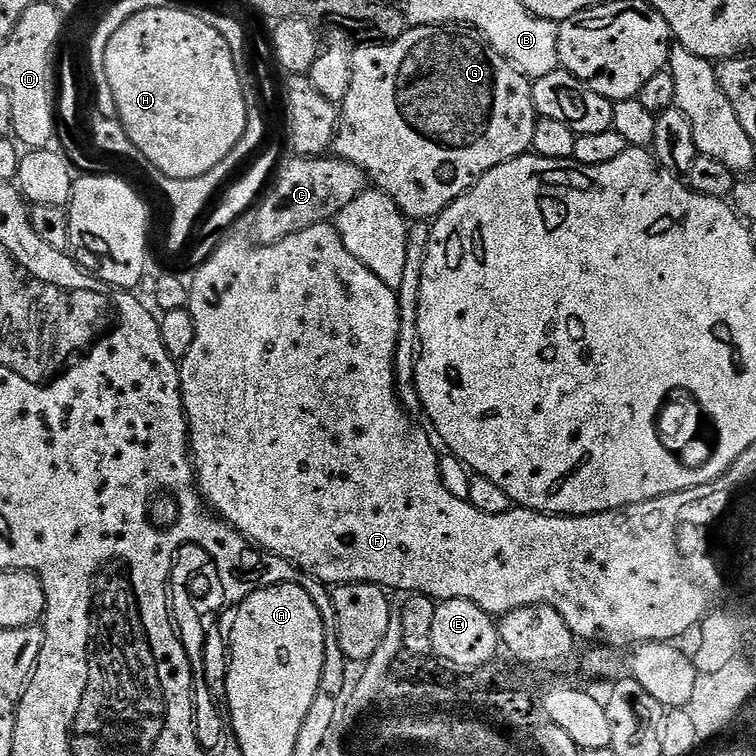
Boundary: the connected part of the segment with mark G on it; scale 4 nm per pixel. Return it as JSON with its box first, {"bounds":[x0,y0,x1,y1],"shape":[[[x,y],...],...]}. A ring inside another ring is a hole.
{"bounds":[331,24,537,222],"shape":[[[435,24],[434,26],[418,26],[409,28],[396,40],[387,42],[368,42],[365,48],[351,53],[352,77],[350,88],[346,90],[346,98],[338,108],[338,127],[336,137],[332,140],[331,151],[346,162],[354,162],[363,170],[365,177],[372,180],[379,191],[384,192],[400,207],[404,217],[412,222],[428,222],[445,212],[466,190],[470,190],[494,166],[502,166],[502,162],[513,160],[515,156],[525,155],[534,142],[534,126],[537,122],[536,107],[532,101],[532,86],[528,77],[523,76],[502,54],[495,52],[489,44],[485,44],[479,35],[456,26]]]}

